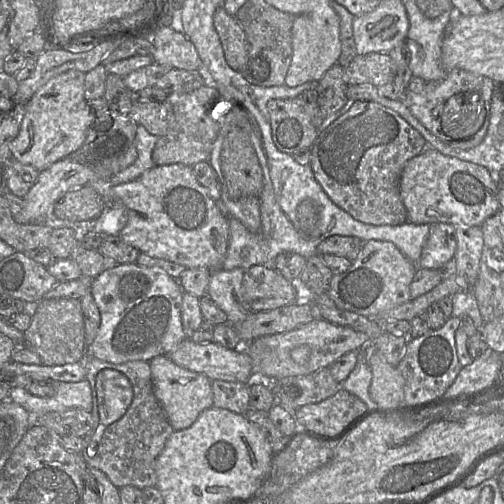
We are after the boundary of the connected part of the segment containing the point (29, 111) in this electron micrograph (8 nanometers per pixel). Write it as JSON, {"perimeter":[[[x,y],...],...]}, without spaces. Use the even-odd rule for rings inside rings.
{"perimeter":[[[68,70],[52,77],[25,104],[19,132],[10,143],[12,158],[42,171],[79,149],[92,123],[92,109],[84,97],[86,73]]]}

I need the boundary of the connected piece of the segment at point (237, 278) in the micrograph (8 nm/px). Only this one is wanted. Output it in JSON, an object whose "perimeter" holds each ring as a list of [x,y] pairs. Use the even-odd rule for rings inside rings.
{"perimeter":[[[242,268],[212,271],[206,294],[227,315],[227,323],[233,327],[243,322],[251,312],[242,304],[244,271]]]}

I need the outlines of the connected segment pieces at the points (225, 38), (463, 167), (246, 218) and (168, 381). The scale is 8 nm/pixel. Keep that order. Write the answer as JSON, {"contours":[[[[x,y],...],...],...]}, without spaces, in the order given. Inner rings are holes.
{"contours":[[[[222,5],[215,11],[214,27],[219,35],[228,65],[235,71],[241,71],[247,56],[247,39],[241,25],[234,16],[226,12]]],[[[428,146],[410,159],[400,179],[400,196],[407,211],[407,222],[431,225],[444,222],[453,226],[478,226],[499,208],[499,182],[484,166],[445,156]]],[[[233,105],[219,119],[219,133],[208,162],[216,173],[220,185],[220,200],[227,209],[228,216],[239,220],[249,231],[257,233],[261,231],[259,196],[264,187],[264,178],[251,142],[251,133],[255,133],[251,122],[256,120],[243,107]]],[[[159,355],[149,361],[154,395],[174,431],[190,427],[205,409],[213,406],[211,380],[175,364],[166,355]]]]}

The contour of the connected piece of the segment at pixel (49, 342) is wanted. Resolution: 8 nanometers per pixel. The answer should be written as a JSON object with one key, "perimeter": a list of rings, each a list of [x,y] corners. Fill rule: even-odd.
{"perimeter":[[[42,299],[38,302],[29,328],[23,334],[23,346],[37,353],[45,366],[81,362],[87,352],[84,316],[79,299]]]}

